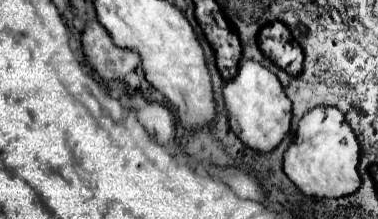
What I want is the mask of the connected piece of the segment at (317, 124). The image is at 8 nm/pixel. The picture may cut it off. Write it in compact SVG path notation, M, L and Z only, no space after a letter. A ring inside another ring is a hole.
M317 107L303 115L297 135L285 153L285 175L297 185L303 195L319 199L335 199L351 195L359 189L359 143L345 121L345 115L335 107Z

